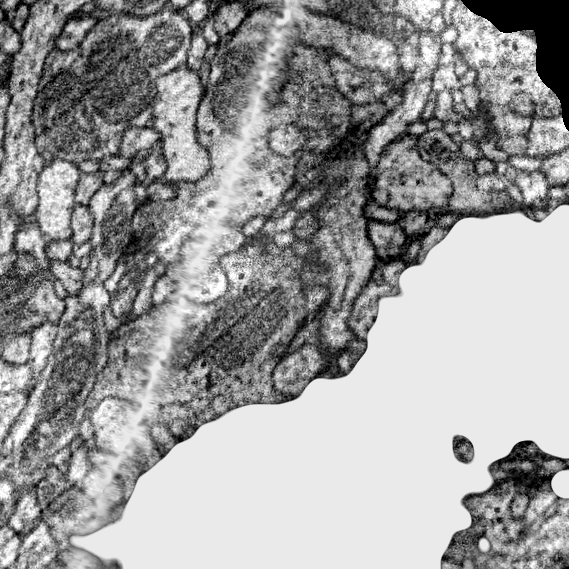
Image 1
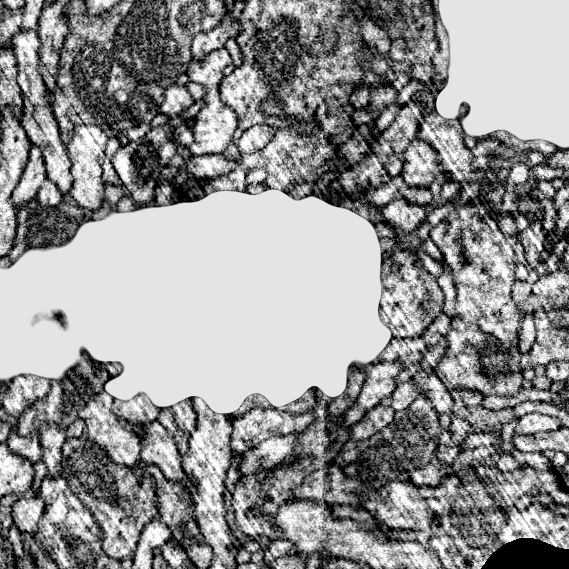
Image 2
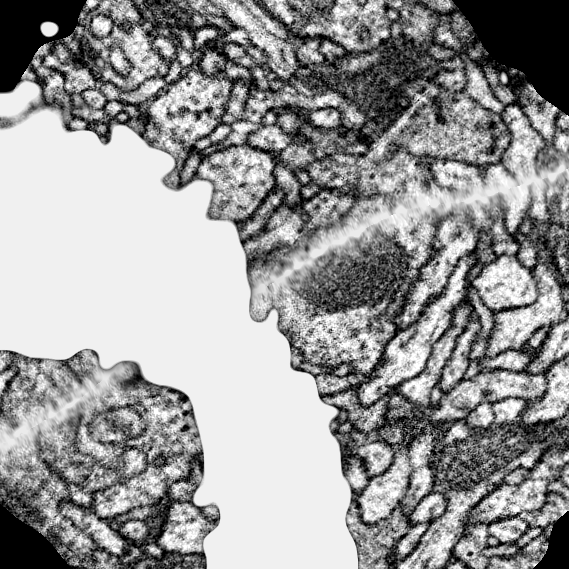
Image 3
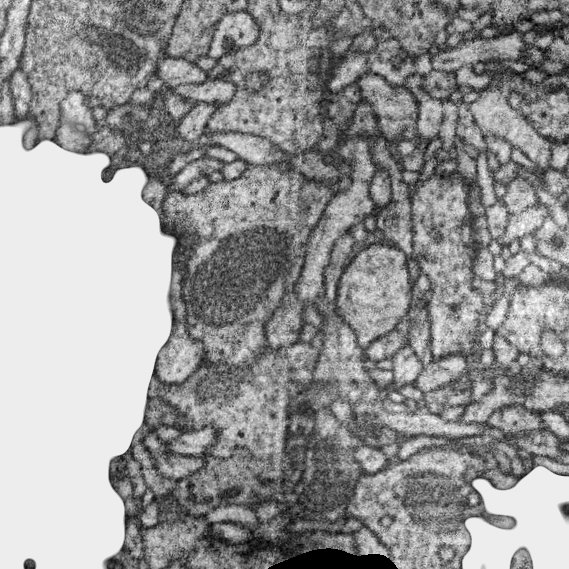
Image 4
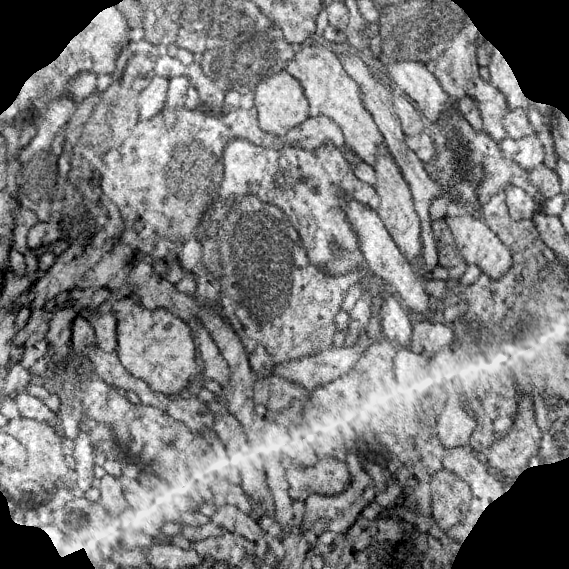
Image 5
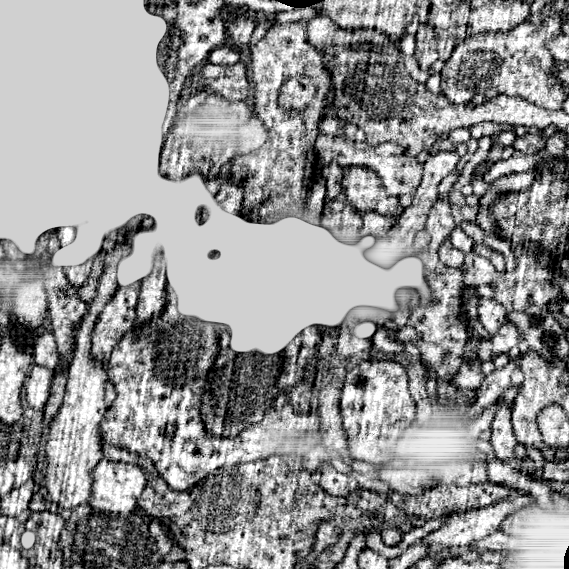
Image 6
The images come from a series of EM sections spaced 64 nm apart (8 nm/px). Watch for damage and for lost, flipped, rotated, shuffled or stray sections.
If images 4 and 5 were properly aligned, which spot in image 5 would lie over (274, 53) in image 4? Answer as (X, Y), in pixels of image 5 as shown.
(418, 428)

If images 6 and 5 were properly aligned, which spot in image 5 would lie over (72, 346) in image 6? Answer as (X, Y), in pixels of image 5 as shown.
(410, 171)

